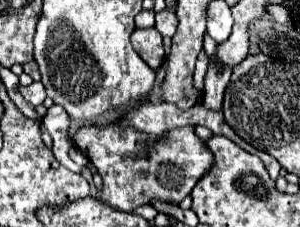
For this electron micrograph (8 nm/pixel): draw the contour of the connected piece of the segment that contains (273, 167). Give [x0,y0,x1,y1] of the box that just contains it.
[243,144,281,180]

